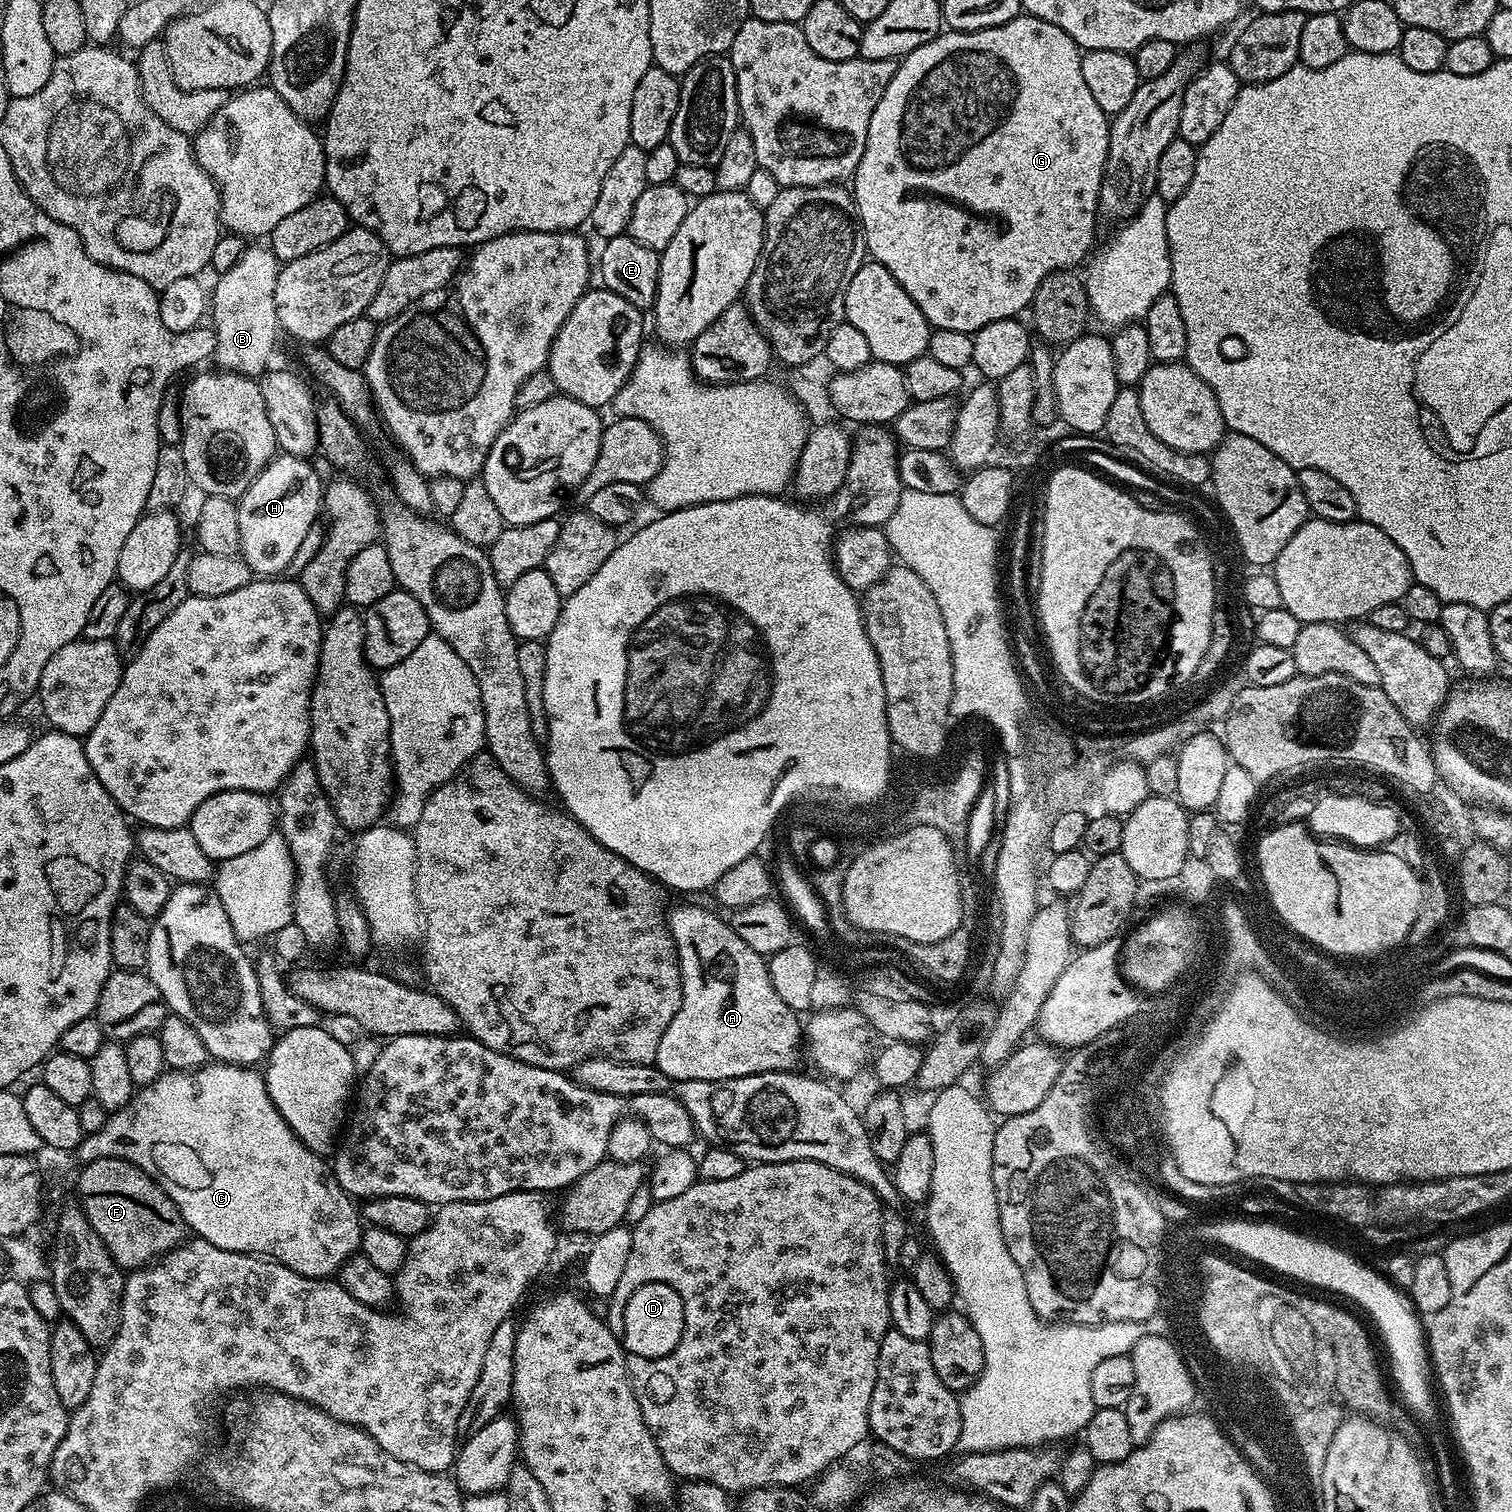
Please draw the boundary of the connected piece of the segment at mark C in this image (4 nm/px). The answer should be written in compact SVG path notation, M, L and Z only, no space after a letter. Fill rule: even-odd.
M212 1062L209 1063L207 1066L199 1069L195 1074L189 1074L187 1072L181 1072L179 1070L168 1070L165 1071L164 1075L158 1077L156 1080L156 1083L151 1085L150 1092L152 1092L152 1097L149 1098L148 1101L144 1104L144 1109L141 1110L140 1113L137 1114L137 1116L134 1116L134 1119L132 1120L132 1128L134 1131L136 1131L136 1140L138 1142L142 1142L142 1148L144 1144L144 1148L148 1152L152 1152L156 1148L156 1152L152 1152L148 1156L148 1164L145 1163L143 1165L143 1170L146 1173L147 1176L151 1178L152 1181L154 1181L156 1184L160 1185L160 1189L163 1190L163 1192L166 1193L166 1195L169 1196L170 1199L174 1203L176 1203L176 1208L179 1210L179 1212L182 1214L182 1218L184 1219L184 1223L188 1225L189 1229L199 1239L205 1240L206 1242L210 1242L214 1246L218 1246L222 1250L230 1250L231 1252L246 1252L249 1254L263 1254L265 1257L271 1258L273 1260L280 1261L281 1264L285 1264L287 1268L290 1270L294 1270L298 1274L302 1274L303 1276L308 1276L312 1280L323 1280L325 1278L332 1278L337 1275L343 1269L344 1264L350 1257L357 1255L358 1249L361 1247L362 1244L362 1212L359 1207L355 1208L353 1197L349 1196L347 1192L344 1192L342 1190L342 1186L338 1181L336 1181L335 1175L330 1174L330 1168L328 1165L328 1168L326 1165L324 1165L324 1162L322 1162L321 1157L317 1156L315 1152L311 1152L311 1150L305 1146L305 1144L299 1140L294 1133L292 1133L291 1126L288 1125L288 1123L282 1119L280 1116L280 1112L277 1110L277 1108L274 1107L272 1104L272 1099L267 1096L267 1094L260 1096L256 1092L251 1092L250 1089L247 1088L246 1085L240 1084L237 1086L237 1088L232 1088L232 1080L228 1075L231 1074L231 1072L234 1072L233 1065L225 1064L223 1062ZM316 1188L320 1188L320 1192L322 1195L324 1195L324 1209L321 1210L320 1213L316 1216ZM316 1220L318 1223L321 1224L324 1229L316 1228Z

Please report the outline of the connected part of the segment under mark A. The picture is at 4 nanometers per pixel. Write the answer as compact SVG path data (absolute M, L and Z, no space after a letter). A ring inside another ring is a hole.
M680 904L676 909L669 911L666 916L666 923L669 932L672 933L672 940L676 944L676 957L680 960L680 976L684 980L684 997L680 1003L678 1014L674 1014L674 1018L670 1022L670 1026L666 1026L666 1034L662 1034L662 1042L658 1042L658 1050L654 1066L658 1071L667 1076L669 1081L677 1080L733 1080L734 1078L742 1078L743 1076L753 1076L759 1072L783 1072L791 1069L792 1064L796 1060L796 1038L801 1037L802 1024L798 1021L797 1013L793 1012L790 1006L786 1006L786 1002L782 1002L782 998L778 998L778 994L774 990L774 986L770 982L770 974L768 973L768 965L765 957L760 953L750 950L750 946L746 946L746 942L742 942L742 938L738 938L738 934L734 934L731 923L719 920L712 912L707 912L704 908L699 908L696 904Z

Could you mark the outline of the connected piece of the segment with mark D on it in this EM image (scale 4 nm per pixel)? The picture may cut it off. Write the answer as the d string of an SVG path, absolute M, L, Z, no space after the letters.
M643 1281L638 1284L619 1316L618 1332L622 1337L622 1346L635 1359L656 1360L672 1353L685 1328L682 1298L679 1298L673 1287L666 1286L665 1283Z

